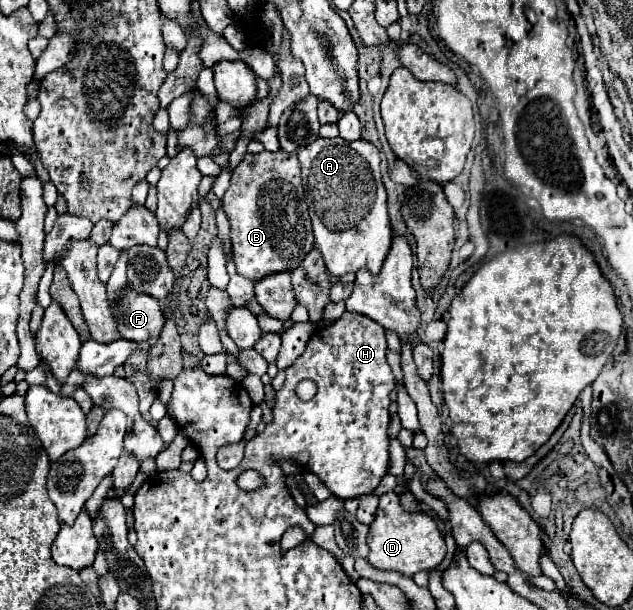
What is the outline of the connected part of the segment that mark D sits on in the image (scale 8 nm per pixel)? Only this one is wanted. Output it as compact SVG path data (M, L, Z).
M387 492L381 496L377 516L369 528L371 530L367 536L367 544L371 552L367 560L379 570L395 570L405 576L413 576L421 570L433 570L445 560L447 546L437 522L423 512L403 510L395 492Z

